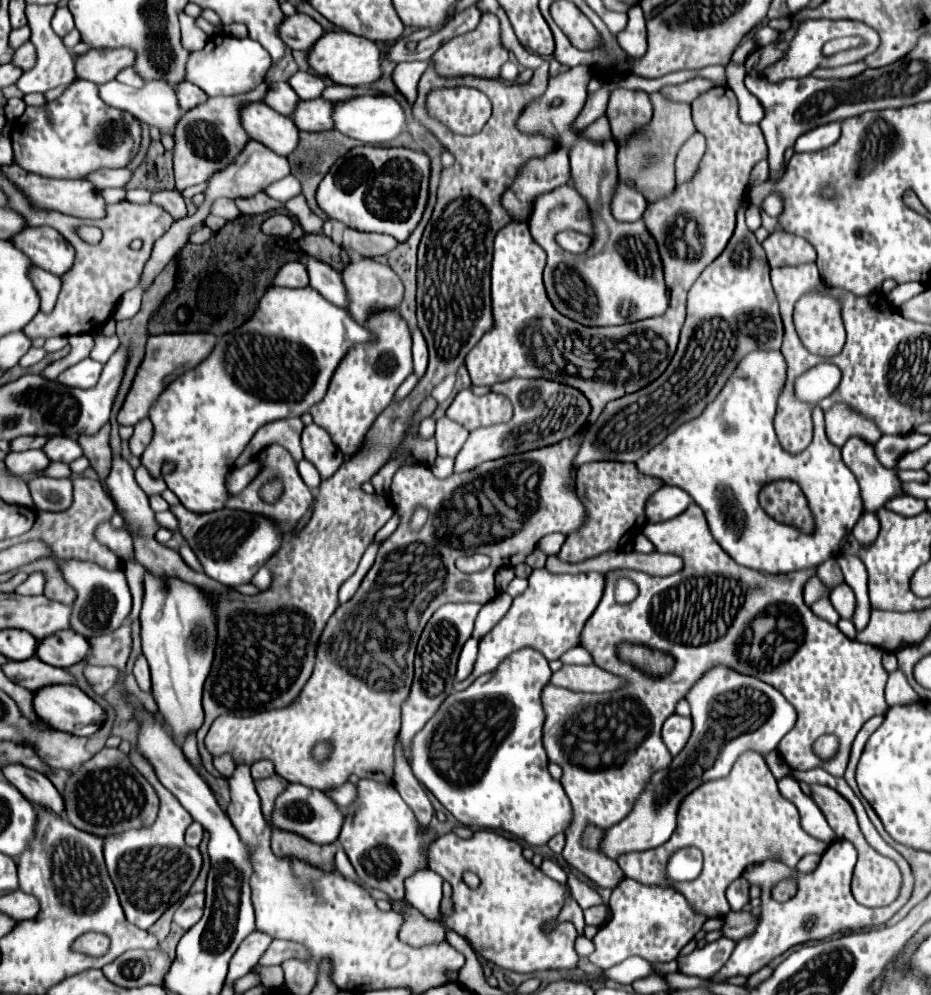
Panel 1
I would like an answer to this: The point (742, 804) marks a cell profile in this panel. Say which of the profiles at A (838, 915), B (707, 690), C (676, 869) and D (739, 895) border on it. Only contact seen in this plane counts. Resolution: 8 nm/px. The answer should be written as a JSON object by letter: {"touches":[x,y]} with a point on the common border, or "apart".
{"A":{"touches":[769,858]},"B":{"touches":[697,787]},"C":{"touches":[677,850]},"D":{"touches":[726,890]}}

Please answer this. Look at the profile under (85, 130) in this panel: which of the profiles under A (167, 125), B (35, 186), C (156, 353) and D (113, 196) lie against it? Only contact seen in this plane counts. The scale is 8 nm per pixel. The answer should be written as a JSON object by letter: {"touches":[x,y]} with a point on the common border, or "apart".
{"A":{"touches":[116,107]},"B":{"touches":[45,175]},"C":"apart","D":"apart"}

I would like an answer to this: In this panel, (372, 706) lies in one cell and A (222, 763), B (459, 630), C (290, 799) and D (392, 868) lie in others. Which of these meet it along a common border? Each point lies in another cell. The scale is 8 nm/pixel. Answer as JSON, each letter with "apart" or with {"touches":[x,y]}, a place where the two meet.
{"A":{"touches":[225,753]},"B":{"touches":[414,668]},"C":{"touches":[308,787]},"D":{"touches":[376,780]}}

